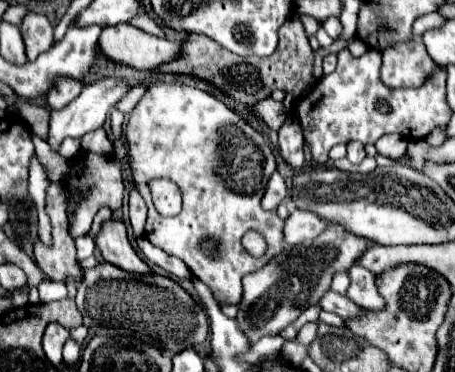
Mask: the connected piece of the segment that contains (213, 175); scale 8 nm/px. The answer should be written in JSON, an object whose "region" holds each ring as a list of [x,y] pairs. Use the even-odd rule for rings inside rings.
{"region":[[[154,84],[146,90],[146,94],[132,110],[126,128],[126,140],[128,156],[132,158],[132,176],[148,206],[146,238],[170,256],[180,258],[196,278],[200,278],[212,288],[214,298],[220,304],[238,304],[242,292],[242,276],[260,270],[264,262],[268,262],[268,258],[280,254],[284,244],[284,220],[280,220],[276,212],[266,212],[260,204],[266,192],[266,184],[272,172],[276,170],[276,158],[262,134],[258,134],[244,118],[240,118],[236,112],[232,112],[226,104],[222,104],[208,92],[184,84]],[[152,178],[170,178],[178,184],[184,198],[182,212],[178,216],[164,218],[156,212],[148,190],[148,180]],[[248,230],[254,230],[264,236],[268,250],[262,258],[250,256],[242,246],[242,236]],[[206,238],[216,244],[216,250],[212,254],[206,254],[202,250],[202,242]]]}

